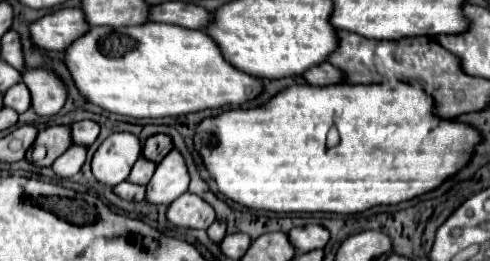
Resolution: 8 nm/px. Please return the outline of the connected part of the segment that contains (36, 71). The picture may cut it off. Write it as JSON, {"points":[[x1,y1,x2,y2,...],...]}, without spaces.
{"points":[[32,67,22,73,22,81,28,85,32,95,32,109,42,115,50,117,56,115,66,103,66,87,64,81,46,67]]}

